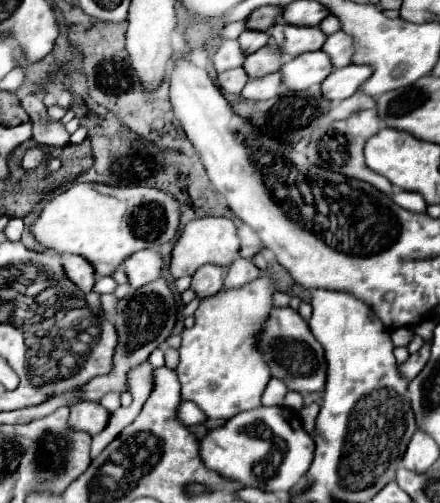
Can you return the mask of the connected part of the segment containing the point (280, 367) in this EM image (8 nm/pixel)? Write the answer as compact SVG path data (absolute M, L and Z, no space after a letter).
M274 308L266 330L258 340L258 348L264 352L264 358L272 370L272 376L286 382L290 390L300 394L320 392L326 384L326 360L320 342L310 332L308 322L292 308Z

